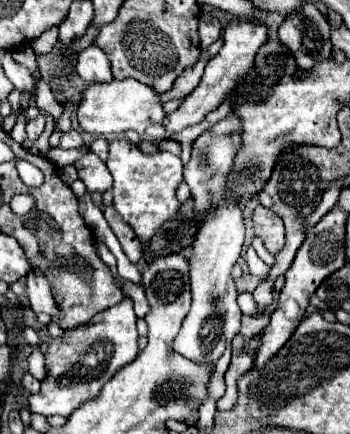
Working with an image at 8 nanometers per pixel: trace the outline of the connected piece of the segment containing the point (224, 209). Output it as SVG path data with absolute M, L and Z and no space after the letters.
M231 111L225 119L201 133L193 141L191 159L185 165L185 183L195 199L197 235L189 255L189 281L191 281L191 311L183 321L179 335L173 341L173 349L193 361L217 361L227 343L239 335L241 309L237 305L235 279L231 275L233 265L241 255L245 241L245 217L237 197L227 197L227 179L233 167L235 153L241 145L241 121Z

